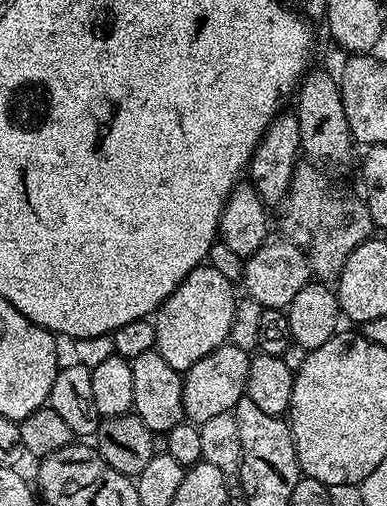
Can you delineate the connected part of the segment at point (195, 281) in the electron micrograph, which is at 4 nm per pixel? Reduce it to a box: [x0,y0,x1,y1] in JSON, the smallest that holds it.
[153,263,236,371]

